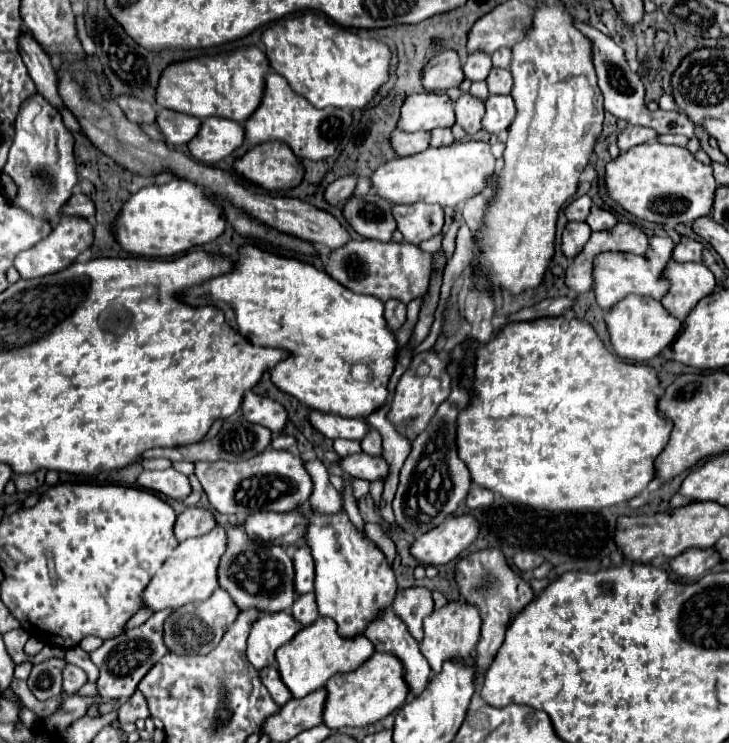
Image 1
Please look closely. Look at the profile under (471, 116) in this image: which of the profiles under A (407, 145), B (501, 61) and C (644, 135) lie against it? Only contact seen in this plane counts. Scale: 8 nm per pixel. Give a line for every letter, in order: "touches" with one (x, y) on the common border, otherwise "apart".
A: apart
B: apart
C: apart

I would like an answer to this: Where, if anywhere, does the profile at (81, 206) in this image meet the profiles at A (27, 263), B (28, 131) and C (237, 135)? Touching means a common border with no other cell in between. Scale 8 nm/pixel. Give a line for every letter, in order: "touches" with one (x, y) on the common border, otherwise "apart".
A: touches (74, 216)
B: touches (64, 204)
C: apart

